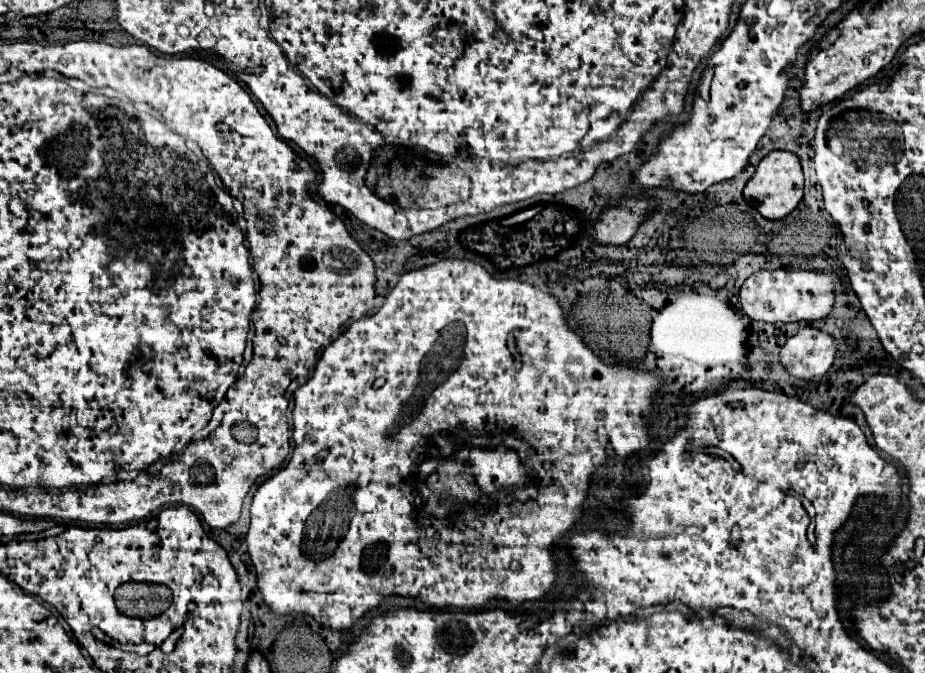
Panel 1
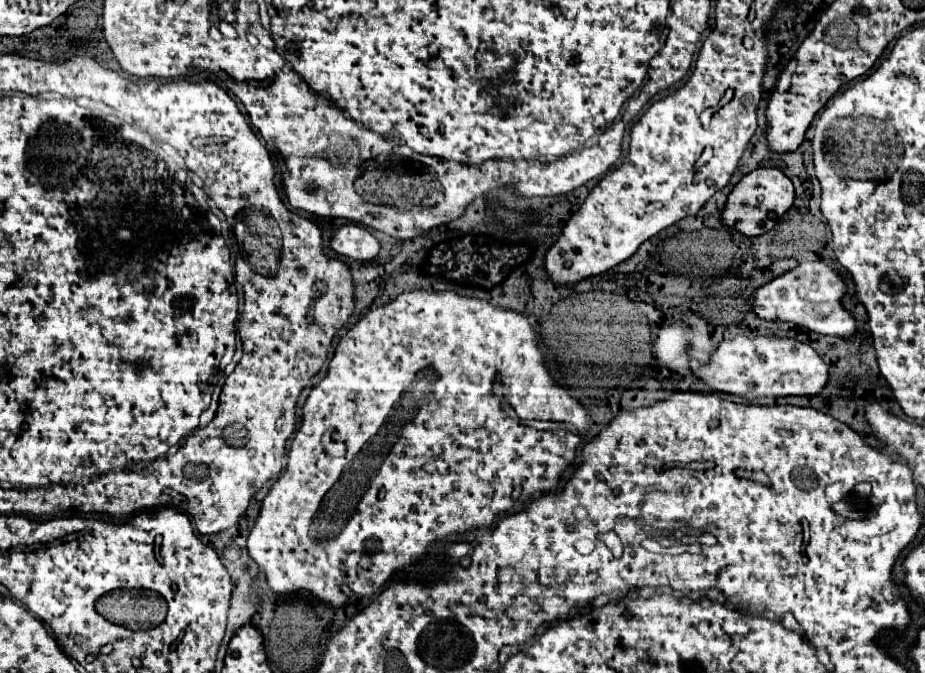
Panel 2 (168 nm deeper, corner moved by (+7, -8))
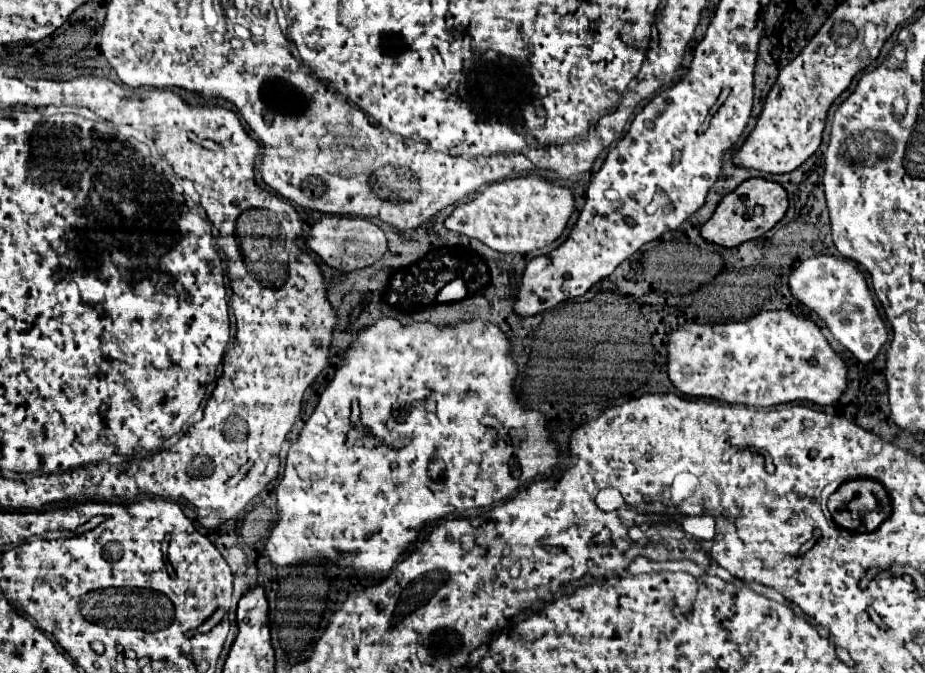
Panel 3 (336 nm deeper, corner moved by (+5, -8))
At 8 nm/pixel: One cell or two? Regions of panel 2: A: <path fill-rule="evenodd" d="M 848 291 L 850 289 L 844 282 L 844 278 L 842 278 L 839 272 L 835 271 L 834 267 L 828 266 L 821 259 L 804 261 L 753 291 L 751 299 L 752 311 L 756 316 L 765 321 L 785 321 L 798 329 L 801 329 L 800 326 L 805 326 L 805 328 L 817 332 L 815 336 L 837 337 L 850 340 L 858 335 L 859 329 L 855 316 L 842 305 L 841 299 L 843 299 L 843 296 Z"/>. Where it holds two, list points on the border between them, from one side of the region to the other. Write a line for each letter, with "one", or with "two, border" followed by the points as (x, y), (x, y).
A: one

